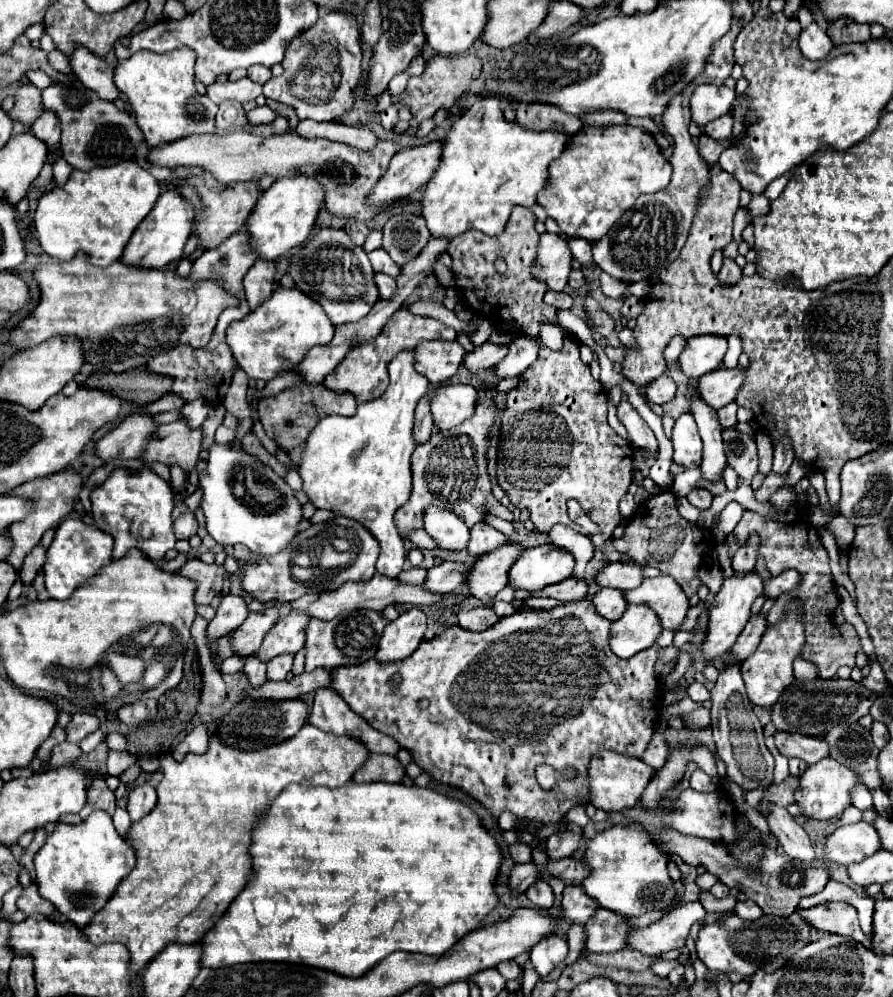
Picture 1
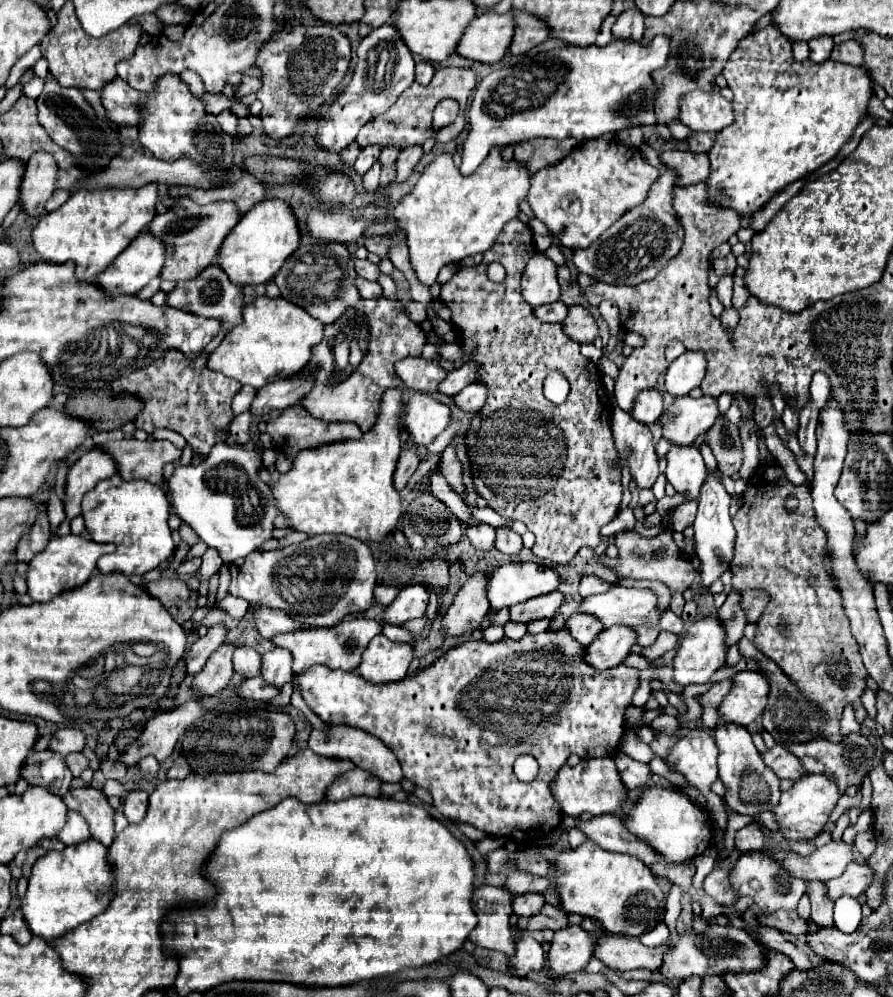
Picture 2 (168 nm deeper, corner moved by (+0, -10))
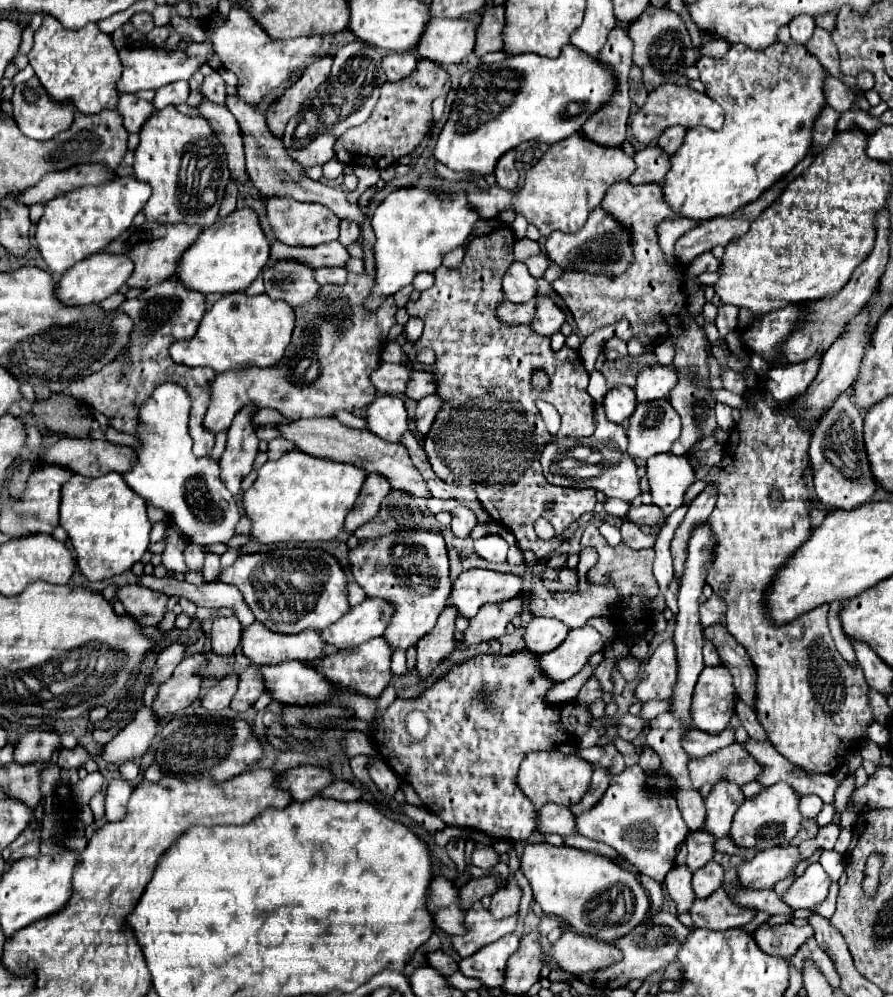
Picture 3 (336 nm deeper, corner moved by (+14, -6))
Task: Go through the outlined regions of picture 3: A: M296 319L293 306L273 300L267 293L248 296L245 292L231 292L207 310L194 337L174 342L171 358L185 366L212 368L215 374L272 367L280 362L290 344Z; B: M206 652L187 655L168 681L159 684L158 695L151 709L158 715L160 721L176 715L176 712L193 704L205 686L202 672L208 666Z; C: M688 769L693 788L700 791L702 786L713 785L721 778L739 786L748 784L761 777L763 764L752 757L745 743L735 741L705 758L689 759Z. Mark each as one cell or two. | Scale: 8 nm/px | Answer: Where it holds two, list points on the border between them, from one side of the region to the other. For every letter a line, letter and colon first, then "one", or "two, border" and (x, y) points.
A: one
B: one
C: one

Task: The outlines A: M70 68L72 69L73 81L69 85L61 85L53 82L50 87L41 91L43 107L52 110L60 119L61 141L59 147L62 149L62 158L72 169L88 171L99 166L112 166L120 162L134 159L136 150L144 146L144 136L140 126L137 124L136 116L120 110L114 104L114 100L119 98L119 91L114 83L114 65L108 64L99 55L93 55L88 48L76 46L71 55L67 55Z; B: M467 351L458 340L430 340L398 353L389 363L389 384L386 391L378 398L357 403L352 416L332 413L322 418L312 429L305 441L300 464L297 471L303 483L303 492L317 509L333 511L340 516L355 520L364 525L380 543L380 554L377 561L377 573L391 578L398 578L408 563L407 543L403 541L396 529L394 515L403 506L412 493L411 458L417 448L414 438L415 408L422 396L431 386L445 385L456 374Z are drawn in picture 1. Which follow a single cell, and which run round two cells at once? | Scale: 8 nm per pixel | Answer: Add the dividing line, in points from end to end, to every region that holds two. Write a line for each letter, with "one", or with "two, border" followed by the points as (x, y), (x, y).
A: two, border (75, 81), (92, 89), (101, 99), (112, 101)
B: two, border (415, 349), (414, 367), (432, 385)

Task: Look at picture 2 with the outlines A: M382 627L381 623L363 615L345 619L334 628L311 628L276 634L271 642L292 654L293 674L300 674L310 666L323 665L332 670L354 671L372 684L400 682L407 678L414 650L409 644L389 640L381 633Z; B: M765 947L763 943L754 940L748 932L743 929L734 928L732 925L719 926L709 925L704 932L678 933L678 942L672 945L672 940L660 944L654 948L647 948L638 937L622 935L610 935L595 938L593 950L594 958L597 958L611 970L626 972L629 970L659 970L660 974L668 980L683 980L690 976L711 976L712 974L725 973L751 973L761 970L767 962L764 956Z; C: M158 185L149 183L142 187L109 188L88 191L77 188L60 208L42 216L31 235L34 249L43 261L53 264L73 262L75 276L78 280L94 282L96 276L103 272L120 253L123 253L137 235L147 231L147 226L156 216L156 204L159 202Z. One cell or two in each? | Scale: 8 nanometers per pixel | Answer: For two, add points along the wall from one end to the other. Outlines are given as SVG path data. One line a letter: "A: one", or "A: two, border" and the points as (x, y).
A: two, border (380, 633), (365, 646), (360, 654), (360, 663), (352, 670)
B: two, border (665, 942), (667, 950), (662, 956), (662, 964), (659, 969)
C: one

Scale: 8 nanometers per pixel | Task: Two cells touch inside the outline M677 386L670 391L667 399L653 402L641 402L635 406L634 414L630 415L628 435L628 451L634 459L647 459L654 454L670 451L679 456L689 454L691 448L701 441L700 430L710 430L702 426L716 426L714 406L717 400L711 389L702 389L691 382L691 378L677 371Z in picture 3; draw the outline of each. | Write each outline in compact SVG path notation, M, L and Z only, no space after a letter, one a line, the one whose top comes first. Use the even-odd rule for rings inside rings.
M677 371L677 374L677 386L670 391L668 399L680 416L681 433L670 452L688 456L691 448L701 441L700 430L710 430L702 426L716 426L714 406L717 400L713 397L711 389L695 386L691 378L683 372Z
M667 399L641 402L630 415L628 451L634 459L647 459L670 451L681 433L681 419Z

